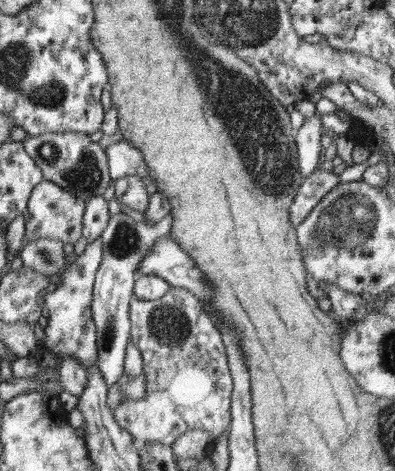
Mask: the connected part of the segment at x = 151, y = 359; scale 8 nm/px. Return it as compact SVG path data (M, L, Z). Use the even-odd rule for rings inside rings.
M170 287L161 298L153 301L133 296L129 302L131 342L142 353L145 377L144 397L136 401L124 401L112 411L116 423L125 429L139 445L158 442L172 444L187 431L204 429L213 439L205 455L211 455L215 440L221 437L231 424L231 395L234 389L221 332L211 316L203 309L199 298L183 287Z

